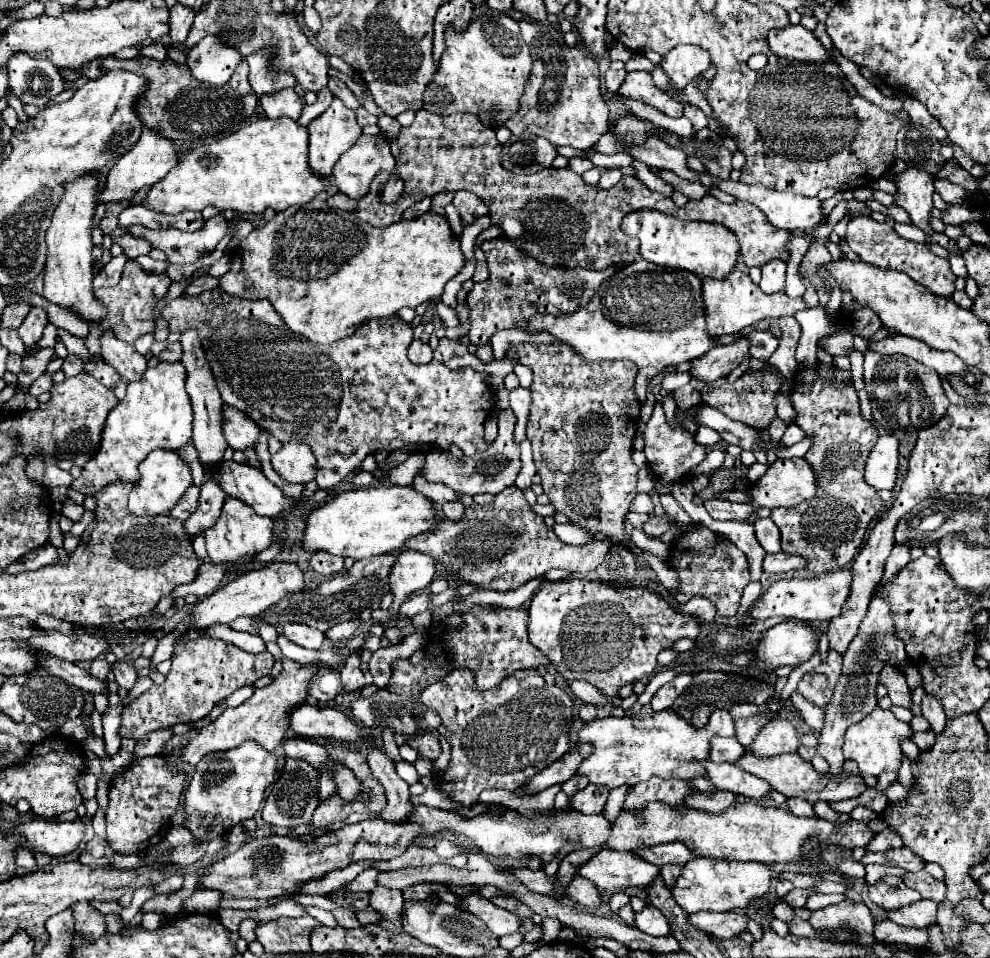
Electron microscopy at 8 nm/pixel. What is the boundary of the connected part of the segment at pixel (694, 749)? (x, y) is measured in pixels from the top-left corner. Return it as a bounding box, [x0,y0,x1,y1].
[579,704,735,788]

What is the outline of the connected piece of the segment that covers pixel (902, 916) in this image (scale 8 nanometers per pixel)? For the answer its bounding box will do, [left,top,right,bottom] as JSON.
[887,900,939,928]

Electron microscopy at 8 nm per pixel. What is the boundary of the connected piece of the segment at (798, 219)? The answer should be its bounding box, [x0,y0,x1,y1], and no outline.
[715,178,823,234]

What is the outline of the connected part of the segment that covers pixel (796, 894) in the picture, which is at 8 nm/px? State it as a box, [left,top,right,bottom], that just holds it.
[781,888,815,908]

